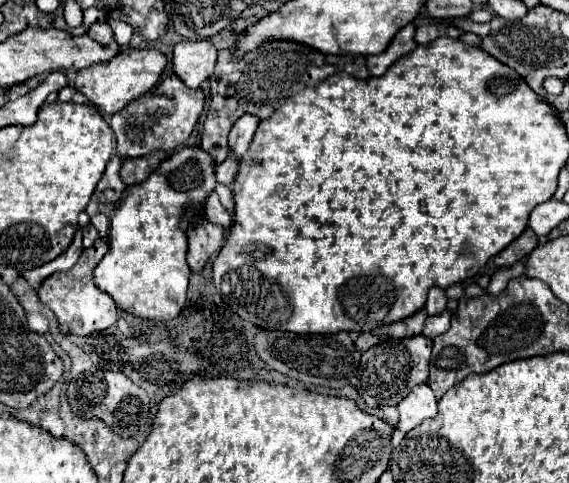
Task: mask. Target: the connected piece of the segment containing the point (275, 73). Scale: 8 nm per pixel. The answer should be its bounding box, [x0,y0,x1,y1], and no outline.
[200,40,334,164]

